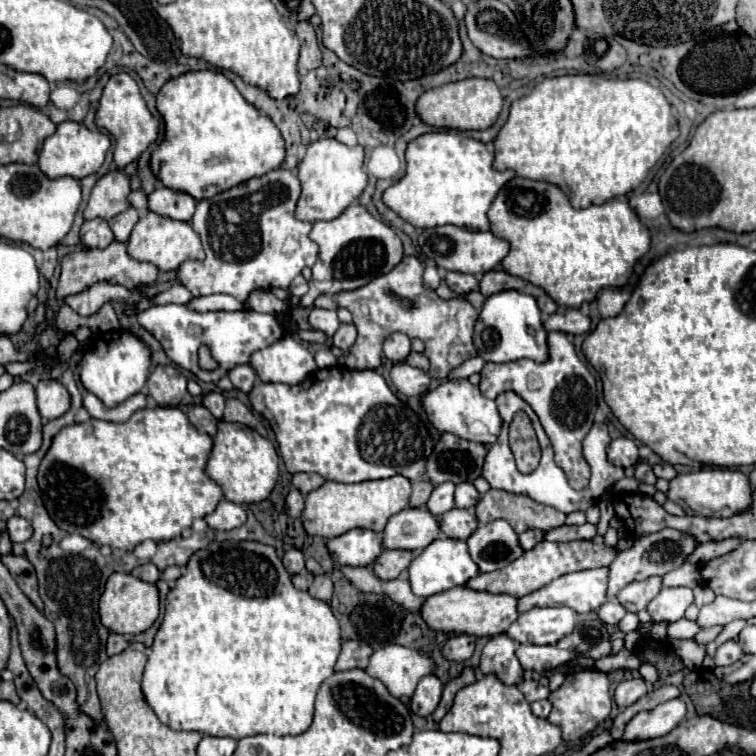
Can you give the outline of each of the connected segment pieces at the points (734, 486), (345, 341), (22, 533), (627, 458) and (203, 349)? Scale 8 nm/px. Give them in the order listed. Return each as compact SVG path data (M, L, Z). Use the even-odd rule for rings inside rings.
M705 468L691 474L679 474L669 482L667 498L681 504L695 516L705 518L729 518L741 512L747 512L753 504L753 486L749 478L739 470L721 470L721 468Z
M341 324L333 336L333 346L341 350L349 350L357 340L357 328L353 324Z
M21 516L9 518L9 520L7 520L7 530L9 530L13 542L27 542L27 540L33 536L31 524L29 524L25 518L21 518Z
M617 438L609 444L609 462L615 464L615 466L621 466L621 468L629 468L629 466L635 466L639 462L639 454L637 454L637 444L629 438Z
M201 344L199 346L199 368L201 370L215 370L217 368L217 362L213 360L211 350L209 350L207 344Z

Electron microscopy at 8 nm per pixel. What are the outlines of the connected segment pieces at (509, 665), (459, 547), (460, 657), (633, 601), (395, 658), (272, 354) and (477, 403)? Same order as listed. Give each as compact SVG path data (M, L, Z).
M507 634L491 636L481 652L483 674L495 674L505 684L517 684L521 680L521 664L515 656L515 640Z
M437 538L437 540L433 540L433 544L429 544L423 552L419 552L415 556L413 564L409 566L411 588L421 598L429 598L429 596L445 592L449 588L463 586L463 584L467 584L467 580L475 578L477 574L479 574L479 568L471 560L469 552L467 552L467 544L463 540L453 540L453 538Z
M455 634L443 646L445 658L447 660L457 660L457 662L469 660L473 650L475 650L475 638L469 636L469 634Z
M651 576L649 580L627 584L617 594L617 600L627 612L639 612L647 608L647 604L659 594L661 588L663 588L663 580L659 576Z
M387 644L373 652L367 672L377 676L389 688L389 692L393 692L393 696L411 698L417 682L423 676L433 674L435 668L437 664L427 652Z
M283 336L277 344L251 356L253 370L263 382L301 384L305 376L317 370L313 354L293 336Z
M467 378L459 380L447 380L439 384L435 390L429 390L423 398L427 416L431 424L441 430L441 432L451 432L457 434L465 440L475 440L485 446L493 444L497 440L501 430L501 416L497 412L495 400L489 400L481 396L479 386L473 386Z

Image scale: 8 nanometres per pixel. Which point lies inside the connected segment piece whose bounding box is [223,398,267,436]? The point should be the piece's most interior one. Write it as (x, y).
(235, 411)

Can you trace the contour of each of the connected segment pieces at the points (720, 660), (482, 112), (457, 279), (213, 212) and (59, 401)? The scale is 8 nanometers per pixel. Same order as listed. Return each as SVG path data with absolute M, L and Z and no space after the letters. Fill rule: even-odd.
M729 640L725 644L721 644L715 652L715 666L729 666L733 662L737 662L743 656L743 650L737 642Z
M465 78L439 88L425 90L417 100L417 114L425 124L449 130L485 130L489 128L503 106L499 86L487 78Z
M447 272L445 280L447 280L447 286L459 296L465 296L479 288L479 276L469 276L463 272Z
M277 168L261 178L253 178L231 190L225 190L209 200L197 202L191 226L201 236L205 260L191 260L179 266L177 278L193 296L229 294L239 302L261 288L287 290L291 280L305 266L313 268L319 258L319 248L309 240L311 224L295 218L301 182L297 172Z
M41 380L35 388L35 394L37 394L37 408L43 420L55 420L63 416L71 406L67 388L57 380Z

